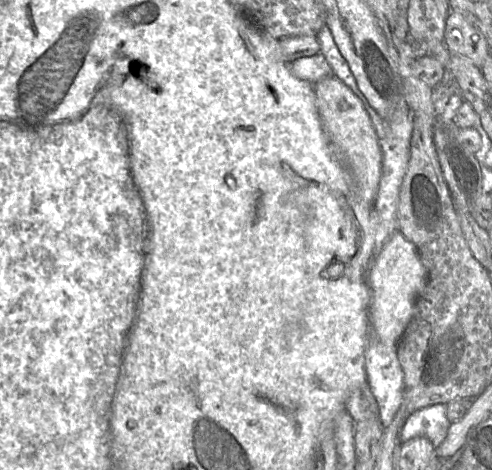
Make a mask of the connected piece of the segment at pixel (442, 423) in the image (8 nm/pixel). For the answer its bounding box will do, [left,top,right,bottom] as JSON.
[400,404,450,447]

